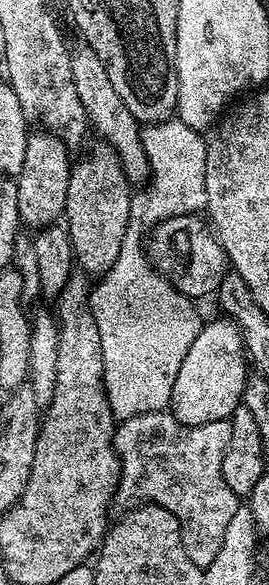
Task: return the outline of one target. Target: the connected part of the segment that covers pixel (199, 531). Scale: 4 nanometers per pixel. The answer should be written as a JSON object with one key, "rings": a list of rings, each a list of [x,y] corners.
{"rings":[[[169,410],[149,411],[123,419],[117,424],[114,434],[114,448],[122,463],[122,476],[118,479],[117,502],[125,505],[135,501],[155,503],[180,521],[184,545],[192,565],[203,569],[216,561],[216,553],[222,548],[224,529],[232,521],[232,516],[240,505],[240,496],[228,489],[224,481],[224,453],[228,453],[228,440],[232,438],[229,419],[208,421],[208,425],[184,425]]]}

